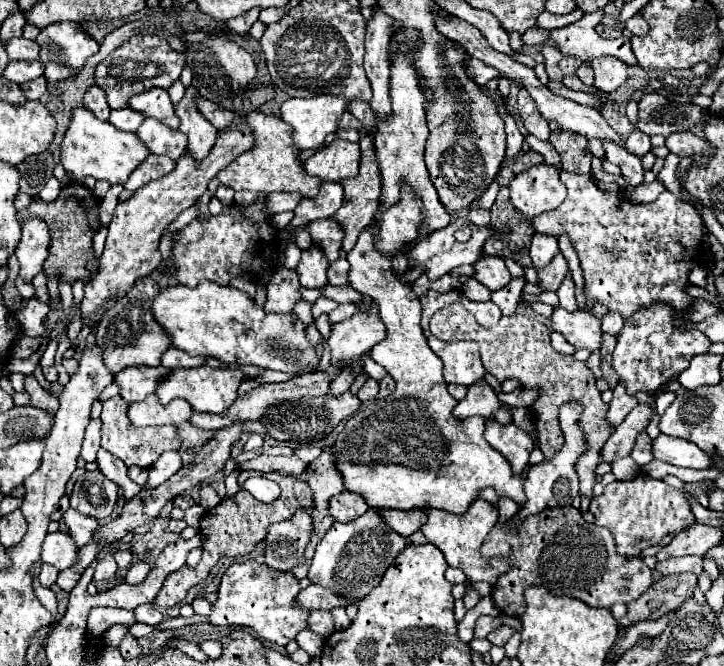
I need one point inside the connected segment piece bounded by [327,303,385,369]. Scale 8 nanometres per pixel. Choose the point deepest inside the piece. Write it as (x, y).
(354, 336)

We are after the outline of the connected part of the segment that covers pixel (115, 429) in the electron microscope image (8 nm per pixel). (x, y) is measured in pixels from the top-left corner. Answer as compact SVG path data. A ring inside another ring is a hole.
M111 397L103 403L103 413L101 413L103 429L101 429L101 447L115 457L119 457L125 465L139 465L139 467L151 467L159 455L165 451L177 449L179 439L175 435L177 427L133 427L127 419L127 403L121 397Z

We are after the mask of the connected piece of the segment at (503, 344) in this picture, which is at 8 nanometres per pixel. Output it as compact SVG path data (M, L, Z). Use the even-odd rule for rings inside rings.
M453 303L449 307L443 307L441 311L437 311L431 319L431 333L443 341L461 341L461 339L469 339L469 341L475 341L479 344L479 351L481 353L481 359L483 359L483 367L485 369L493 369L495 377L502 383L503 379L517 379L525 389L537 389L539 391L539 397L533 401L533 405L529 407L529 413L535 421L535 429L539 433L539 449L543 451L545 459L551 459L565 443L563 439L563 431L561 431L561 425L559 425L559 407L563 403L569 403L569 401L577 401L579 405L583 405L583 413L581 413L581 419L579 419L579 429L585 433L585 443L587 443L587 451L577 459L577 475L579 475L579 483L581 483L581 493L593 497L593 485L595 485L595 467L601 463L599 459L599 451L605 443L605 439L609 439L609 435L613 433L613 429L609 429L609 425L605 423L605 411L607 411L607 403L601 401L601 393L597 391L595 387L595 377L593 373L587 369L585 363L581 361L575 361L571 355L563 355L563 353L557 353L553 351L551 347L551 341L549 341L549 329L545 323L539 323L537 319L531 317L525 317L525 315L511 315L511 317L501 317L501 321L493 327L487 329L481 327L475 317L465 309L461 307L461 303Z

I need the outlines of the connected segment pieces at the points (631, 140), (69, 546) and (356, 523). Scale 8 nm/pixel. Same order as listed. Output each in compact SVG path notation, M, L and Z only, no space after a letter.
M633 131L627 141L625 141L625 147L629 149L629 153L637 155L637 157L643 157L645 153L649 153L651 149L651 143L649 143L649 135L641 133L641 131Z
M55 531L55 533L49 533L47 539L45 539L45 545L43 545L43 551L41 551L41 561L49 563L49 565L53 565L61 571L61 569L75 563L77 549L79 547L73 543L71 535Z
M369 509L365 515L361 515L359 519L353 519L349 523L333 523L333 527L327 531L325 539L319 541L317 545L317 551L315 551L315 557L311 561L311 567L309 567L309 581L313 585L319 585L319 587L327 587L331 589L333 593L345 597L347 601L355 603L355 601L361 601L365 595L369 595L369 591L379 585L379 581L383 579L383 573L387 571L387 567L395 561L395 557L407 547L405 539L393 531L389 531L389 527L385 527L385 523L381 523L381 517L377 515L375 509Z

